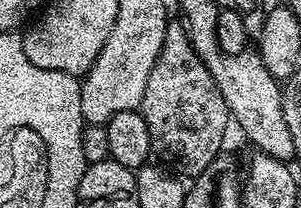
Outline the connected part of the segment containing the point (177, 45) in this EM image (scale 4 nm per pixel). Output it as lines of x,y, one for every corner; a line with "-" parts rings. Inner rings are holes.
181,24
166,26
163,46
144,88
140,112
144,123
148,123
151,150
175,174
186,179
199,177
208,163
219,156
218,148
226,137
226,128
231,128
232,118
213,73
193,49

